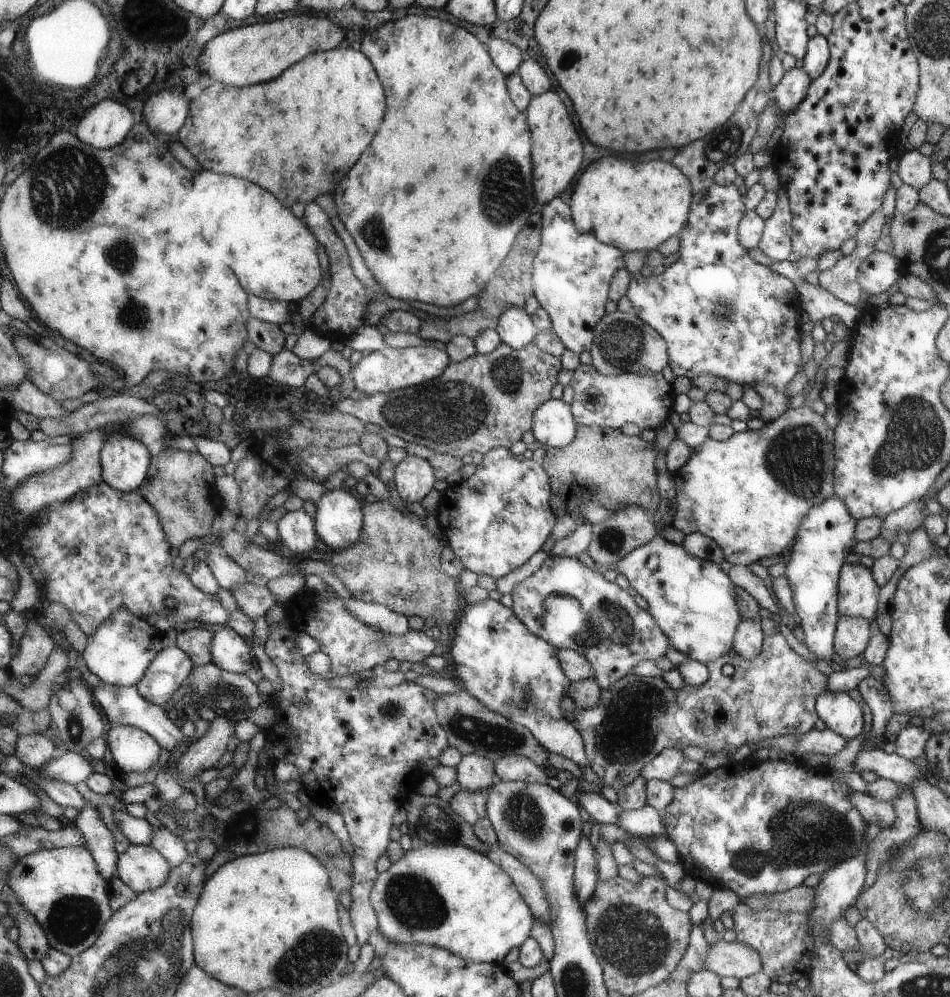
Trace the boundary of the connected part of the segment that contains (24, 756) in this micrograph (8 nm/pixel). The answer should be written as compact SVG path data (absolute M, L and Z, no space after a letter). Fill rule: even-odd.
M29 734L19 735L14 755L24 766L42 770L60 753L49 737L41 734Z

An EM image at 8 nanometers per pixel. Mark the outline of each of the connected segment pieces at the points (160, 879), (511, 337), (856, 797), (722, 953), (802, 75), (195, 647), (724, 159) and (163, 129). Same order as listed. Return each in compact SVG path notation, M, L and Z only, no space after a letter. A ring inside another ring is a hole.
M131 843L117 858L116 876L138 894L164 886L171 872L171 864L155 847Z
M512 306L506 313L503 313L496 332L501 342L504 342L506 346L511 346L514 350L524 350L536 338L536 328L534 328L532 317L518 306Z
M852 790L851 801L859 809L867 824L878 826L878 828L892 828L896 822L896 810L894 804L876 800L868 794Z
M722 939L712 944L704 962L706 969L715 971L721 977L735 976L740 980L763 971L760 954L738 941L726 942Z
M794 67L784 73L780 82L773 87L772 100L777 103L781 112L792 112L804 100L812 78L804 68Z
M184 628L177 634L176 646L185 650L195 661L195 666L204 666L212 663L210 646L212 646L214 634L206 628Z
M740 106L740 110L737 110L730 120L720 125L707 137L692 142L690 146L684 146L672 158L672 164L690 180L696 194L705 193L715 183L714 176L721 168L725 165L732 165L739 156L748 152L748 146L758 128L758 116L759 114L756 114L752 107Z
M181 87L168 88L152 94L142 108L143 121L152 130L164 135L178 134L189 115L189 104Z

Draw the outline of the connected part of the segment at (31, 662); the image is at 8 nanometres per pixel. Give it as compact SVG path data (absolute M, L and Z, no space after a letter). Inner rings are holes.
M32 618L26 621L26 630L20 640L19 650L11 664L12 675L35 677L44 670L48 656L55 648L51 638L52 634L46 632L38 622Z

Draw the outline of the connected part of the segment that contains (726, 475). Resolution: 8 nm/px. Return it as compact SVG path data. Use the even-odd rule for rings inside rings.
M802 405L796 409L788 409L776 420L764 424L760 430L748 429L744 432L737 432L726 441L714 440L708 436L700 446L691 450L687 462L672 472L671 476L676 490L676 512L673 515L671 526L676 527L685 535L700 533L712 538L720 546L725 560L730 564L751 565L753 562L760 563L762 558L770 558L770 556L780 554L784 548L790 548L794 544L794 538L798 536L796 532L799 532L804 517L811 512L814 506L828 501L832 494L835 494L835 431L828 427L823 416Z

